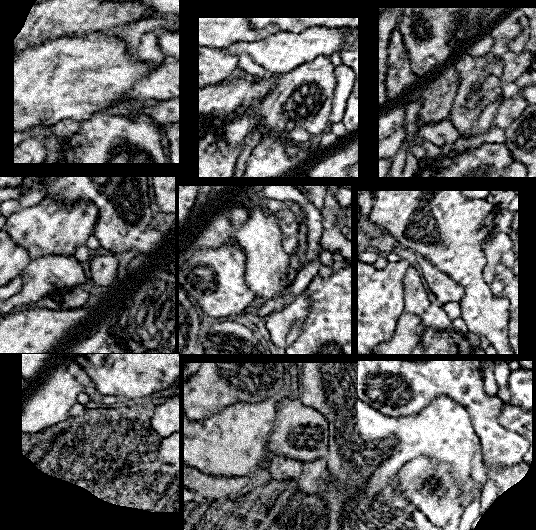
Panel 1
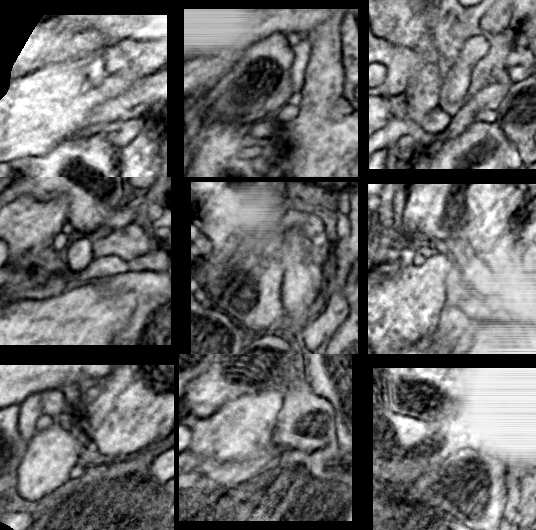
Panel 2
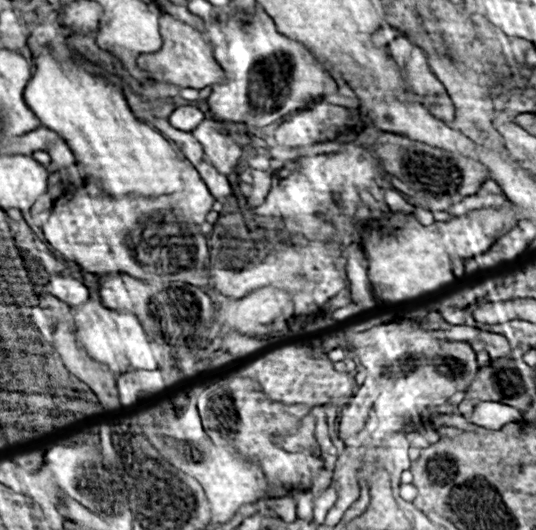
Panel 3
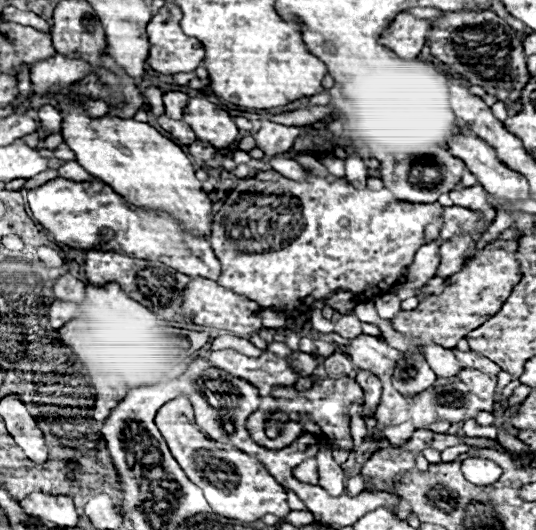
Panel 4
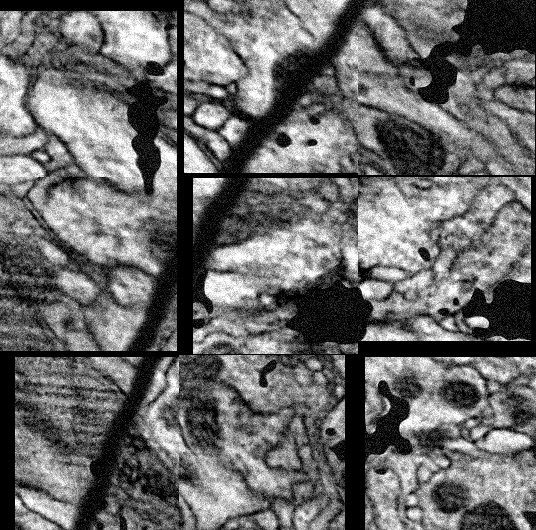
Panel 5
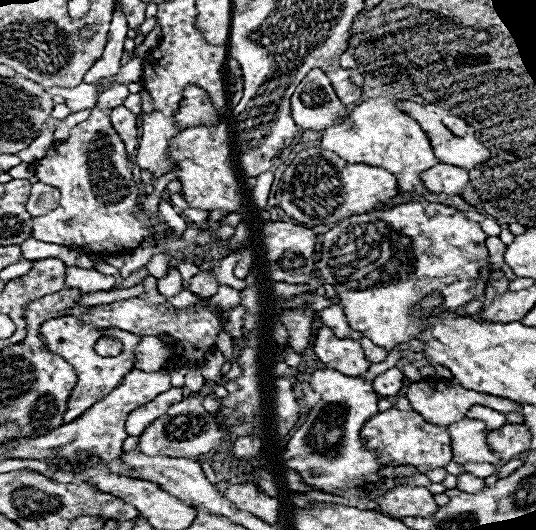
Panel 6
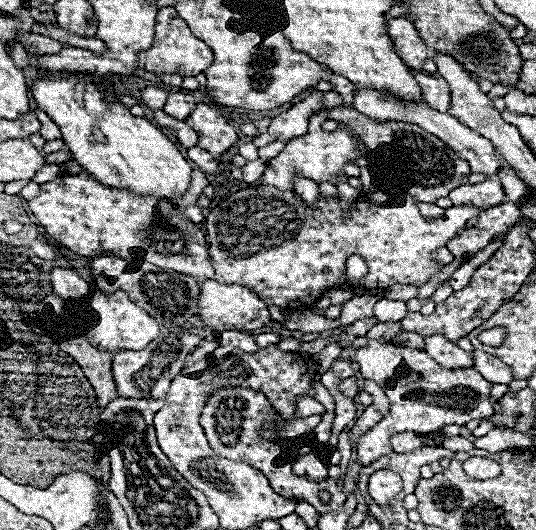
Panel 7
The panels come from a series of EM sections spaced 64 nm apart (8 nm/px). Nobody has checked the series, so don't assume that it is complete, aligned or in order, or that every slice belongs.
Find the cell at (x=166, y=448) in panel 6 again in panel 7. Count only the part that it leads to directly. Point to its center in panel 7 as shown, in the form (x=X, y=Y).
(x=426, y=167)

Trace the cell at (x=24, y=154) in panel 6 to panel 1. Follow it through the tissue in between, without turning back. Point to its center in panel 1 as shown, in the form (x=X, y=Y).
(x=503, y=221)

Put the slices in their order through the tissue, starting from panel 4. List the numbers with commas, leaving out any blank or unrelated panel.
4, 7, 5, 3, 2, 1, 6

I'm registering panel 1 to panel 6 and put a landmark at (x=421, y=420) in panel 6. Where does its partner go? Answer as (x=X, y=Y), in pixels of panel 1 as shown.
(x=56, y=249)

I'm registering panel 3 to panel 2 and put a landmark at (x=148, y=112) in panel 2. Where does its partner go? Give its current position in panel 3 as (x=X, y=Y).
(x=369, y=105)

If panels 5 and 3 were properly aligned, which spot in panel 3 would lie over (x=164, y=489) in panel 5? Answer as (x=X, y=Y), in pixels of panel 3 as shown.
(x=154, y=473)

